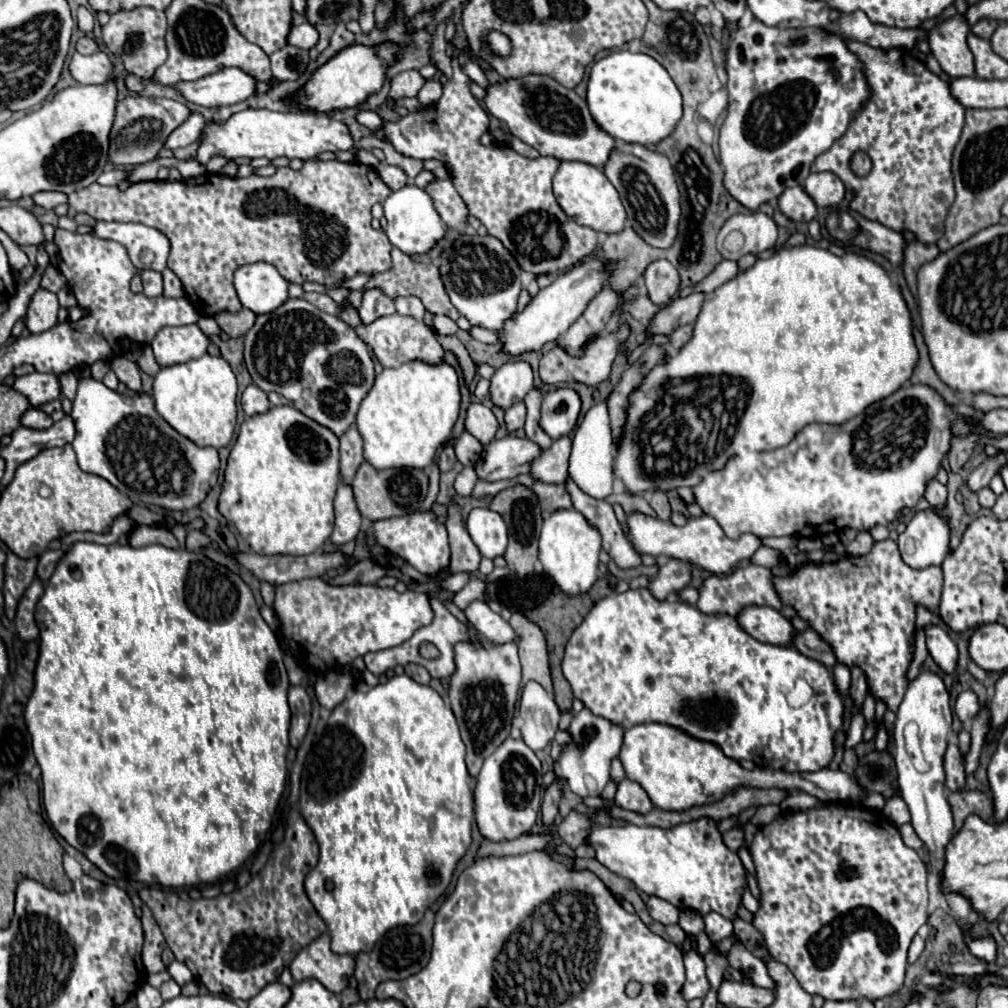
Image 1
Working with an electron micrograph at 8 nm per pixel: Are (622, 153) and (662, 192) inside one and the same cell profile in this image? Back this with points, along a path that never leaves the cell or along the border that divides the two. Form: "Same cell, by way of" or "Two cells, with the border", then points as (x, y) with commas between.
Same cell, by way of (654, 174)

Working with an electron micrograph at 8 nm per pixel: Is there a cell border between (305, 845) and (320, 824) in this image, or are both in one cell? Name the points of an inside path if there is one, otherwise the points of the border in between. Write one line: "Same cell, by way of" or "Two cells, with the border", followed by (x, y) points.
Two cells, with the border (297, 807), (300, 809), (303, 818), (307, 821), (309, 828), (313, 831), (320, 850), (318, 864), (307, 874), (304, 881), (305, 892), (310, 900)

